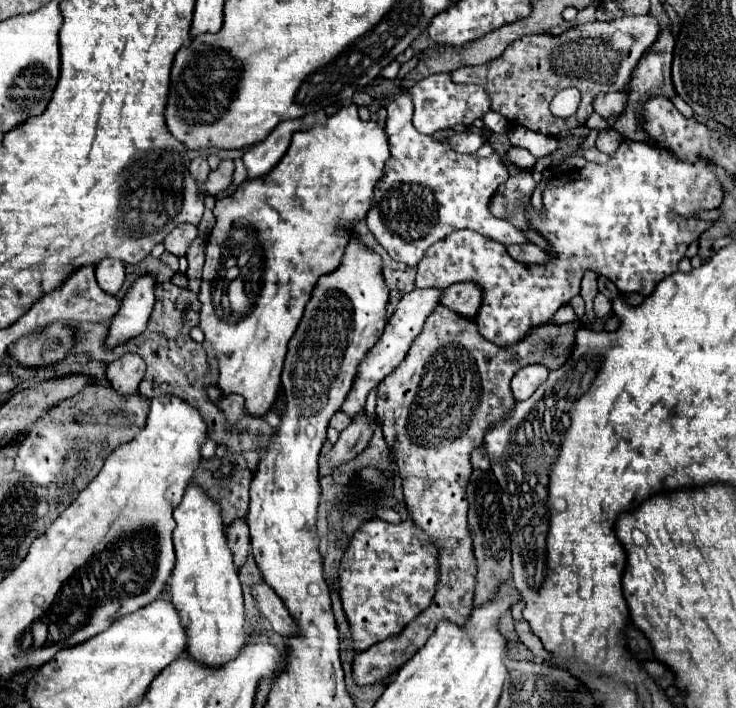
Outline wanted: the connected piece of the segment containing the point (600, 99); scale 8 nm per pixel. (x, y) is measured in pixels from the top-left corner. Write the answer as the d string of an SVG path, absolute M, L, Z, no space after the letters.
M619 91L619 93L607 93L607 95L597 95L593 101L593 109L595 113L599 113L601 117L609 117L615 119L623 113L627 103L627 93Z

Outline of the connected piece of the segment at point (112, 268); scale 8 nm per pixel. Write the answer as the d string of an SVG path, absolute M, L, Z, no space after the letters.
M103 259L95 265L95 277L103 291L115 295L125 281L125 263L117 259Z

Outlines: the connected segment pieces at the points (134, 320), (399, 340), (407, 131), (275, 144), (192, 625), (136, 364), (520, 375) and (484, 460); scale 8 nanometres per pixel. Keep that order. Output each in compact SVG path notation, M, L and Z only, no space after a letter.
M141 275L135 279L129 293L123 297L123 305L121 305L119 313L111 319L105 347L113 349L117 345L123 345L131 337L137 337L145 331L147 319L155 305L153 291L155 291L153 275Z
M413 289L411 293L407 293L407 295L401 297L401 301L397 303L393 315L389 317L389 321L387 321L387 325L385 325L385 331L383 331L381 337L377 339L375 347L371 347L371 349L367 351L365 359L363 359L361 365L359 365L359 371L357 371L357 375L355 375L355 383L353 383L351 391L347 393L347 399L345 399L343 405L341 405L341 411L343 411L347 417L351 417L351 419L359 417L359 415L363 413L365 399L367 399L367 395L371 393L371 389L379 387L379 383L381 383L387 375L391 375L393 369L405 359L405 355L407 355L407 351L409 351L413 339L415 339L415 337L421 333L421 329L423 329L423 321L425 321L425 319L429 317L429 313L439 305L441 293L443 293L443 291L439 291L439 289Z
M407 93L391 99L385 109L385 133L391 157L385 163L383 177L375 183L375 207L367 213L367 227L391 259L405 265L417 265L435 241L457 229L471 229L503 245L527 241L519 229L493 217L489 211L489 201L495 195L495 189L507 179L501 155L493 153L491 157L477 159L455 153L447 139L437 143L429 135L419 135L411 125L413 101Z
M295 119L295 121L281 121L265 141L249 147L243 155L245 167L249 171L249 177L259 177L259 175L267 175L267 171L271 169L271 165L275 167L275 163L285 155L291 135L295 131L303 131L305 125Z
M189 485L185 489L181 505L175 509L173 515L177 521L177 527L173 531L177 563L175 563L173 575L169 579L169 585L171 585L169 591L171 591L171 603L179 611L181 625L187 635L185 651L193 661L203 663L205 667L221 667L227 661L233 661L241 653L243 645L247 643L247 627L245 627L241 583L237 577L237 569L233 565L233 555L227 547L227 535L225 535L225 527L223 527L223 521L219 515L219 505L215 501L207 499L207 495L203 495L203 491L199 491L199 487Z
M127 353L119 361L107 365L107 379L119 395L135 395L145 375L145 363L139 355Z
M533 363L523 367L521 371L515 373L515 377L511 379L511 389L517 401L525 401L545 379L547 379L549 371L545 365L541 363Z
M483 447L471 451L471 465L473 465L475 469L483 469L483 471L489 469L491 463L489 463L489 457L487 457L487 453L485 453Z

